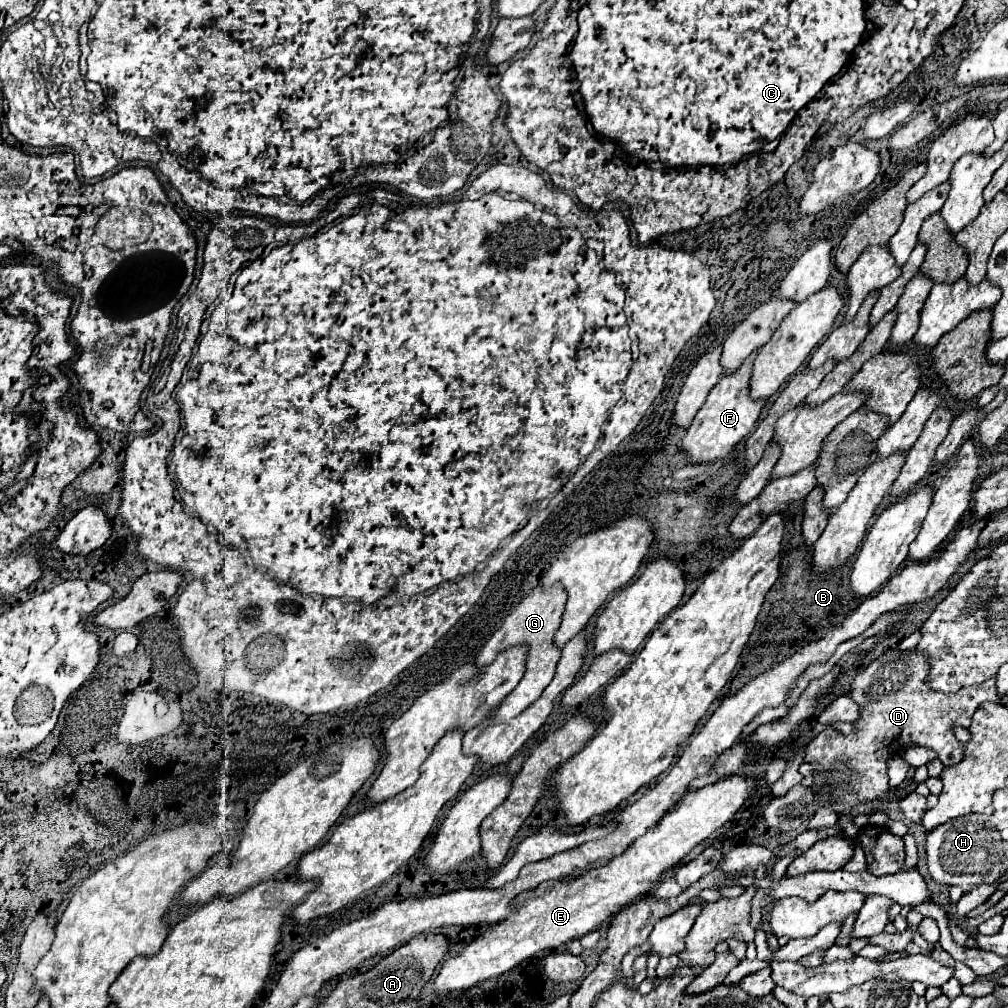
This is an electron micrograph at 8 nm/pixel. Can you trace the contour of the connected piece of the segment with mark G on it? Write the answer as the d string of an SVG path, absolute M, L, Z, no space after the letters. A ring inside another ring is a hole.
M555 585L551 589L541 589L537 587L535 591L531 591L521 603L519 607L505 619L505 623L501 625L501 629L497 629L491 639L483 645L483 649L479 651L475 665L477 667L485 667L491 665L495 661L495 657L515 645L525 645L527 651L527 669L523 679L519 681L519 685L513 689L513 693L509 697L503 699L503 703L499 705L497 713L491 717L493 723L505 723L511 717L517 717L523 709L527 709L533 701L537 701L543 693L543 689L551 683L553 675L555 675L555 665L561 657L561 651L553 647L553 635L557 631L557 627L561 625L561 615L565 609L565 601L567 601L567 593L563 591L563 587Z

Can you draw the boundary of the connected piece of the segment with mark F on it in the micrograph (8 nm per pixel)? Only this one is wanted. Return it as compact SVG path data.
M755 353L741 365L741 369L733 375L725 375L707 395L707 401L697 411L691 427L683 437L683 451L691 459L691 463L713 463L717 459L727 457L727 453L753 429L757 423L761 409L765 405L763 399L751 401L749 399L749 377L753 367Z

